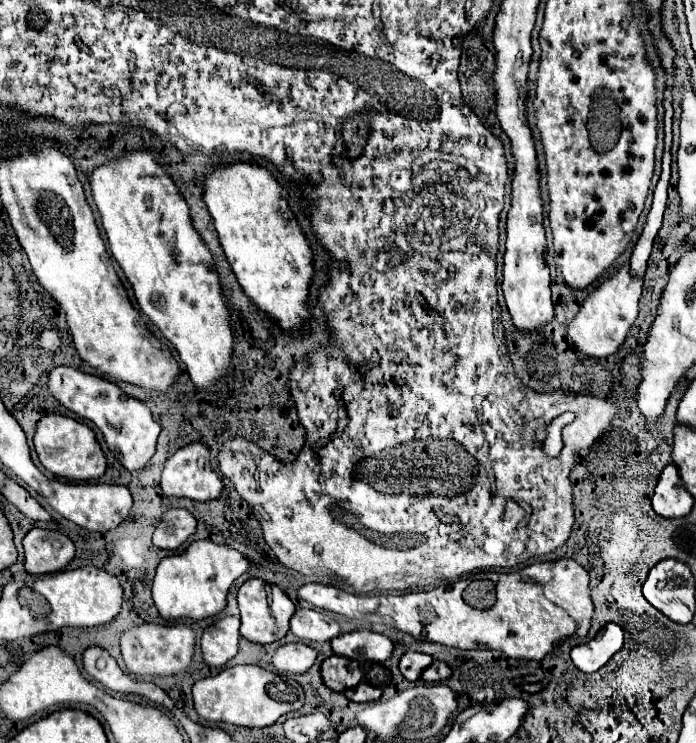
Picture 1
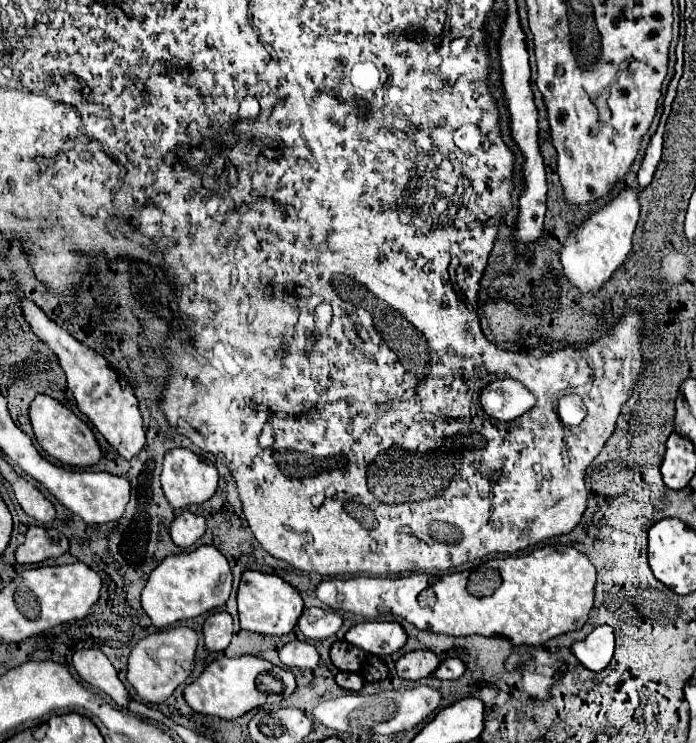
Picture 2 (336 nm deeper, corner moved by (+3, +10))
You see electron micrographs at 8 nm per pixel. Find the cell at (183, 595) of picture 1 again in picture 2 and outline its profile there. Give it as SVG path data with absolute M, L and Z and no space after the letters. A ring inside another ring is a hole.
M199 546L187 554L167 556L149 576L141 594L141 604L157 628L167 628L179 620L195 618L219 608L231 592L231 566L215 546Z

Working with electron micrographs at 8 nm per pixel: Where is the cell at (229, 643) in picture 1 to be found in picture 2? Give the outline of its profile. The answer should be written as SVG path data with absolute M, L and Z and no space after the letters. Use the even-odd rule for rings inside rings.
M215 612L203 624L205 648L213 652L223 652L233 636L233 620L229 612Z

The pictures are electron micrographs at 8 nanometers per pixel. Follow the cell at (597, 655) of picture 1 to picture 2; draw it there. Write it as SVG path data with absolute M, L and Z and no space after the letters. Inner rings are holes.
M603 624L597 626L585 640L575 642L571 646L571 652L583 666L587 666L593 672L601 672L611 662L613 646L613 628Z

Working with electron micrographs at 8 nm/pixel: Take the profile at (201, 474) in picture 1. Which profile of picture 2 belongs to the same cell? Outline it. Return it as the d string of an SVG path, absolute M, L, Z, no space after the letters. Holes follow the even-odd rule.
M173 448L165 454L161 486L173 508L201 504L217 490L217 470L187 448Z

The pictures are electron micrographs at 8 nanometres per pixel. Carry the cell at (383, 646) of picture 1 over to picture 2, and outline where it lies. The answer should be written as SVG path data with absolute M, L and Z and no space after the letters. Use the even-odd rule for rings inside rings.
M363 622L347 630L345 642L369 654L385 656L399 650L407 640L405 630L397 622Z

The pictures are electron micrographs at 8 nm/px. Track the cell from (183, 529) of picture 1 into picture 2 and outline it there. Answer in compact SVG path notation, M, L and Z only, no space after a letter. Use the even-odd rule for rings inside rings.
M191 512L179 514L169 528L169 534L171 534L173 542L181 548L191 546L203 532L205 532L205 518L197 516L197 514L191 514Z

